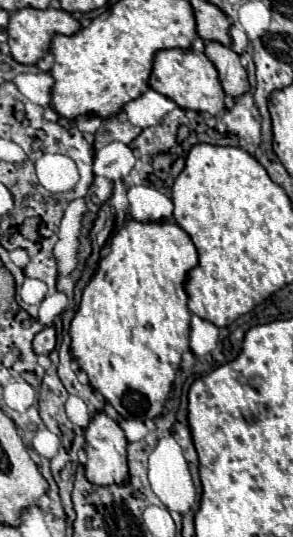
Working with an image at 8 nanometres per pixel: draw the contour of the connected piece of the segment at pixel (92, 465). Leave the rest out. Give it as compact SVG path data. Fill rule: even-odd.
M104 412L96 414L86 428L86 478L94 486L124 486L128 482L126 446L122 428Z

